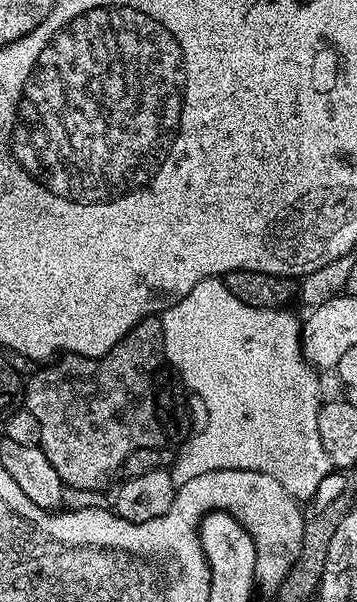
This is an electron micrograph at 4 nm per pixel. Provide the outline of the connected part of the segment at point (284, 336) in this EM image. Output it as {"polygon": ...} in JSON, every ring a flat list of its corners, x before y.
{"polygon":[[221,278,199,282,199,286,195,286,195,290,191,290,191,294,187,294,187,298,175,302,170,308,160,313,159,319,163,326,164,359,168,363,169,360,173,363,171,365,172,371,176,373,193,396,197,395,205,403,205,412,209,415,205,420,205,429,202,432,194,431,189,439,176,449,171,465,174,485,186,484,191,482,191,478,199,478,199,474,211,474,215,470,251,470,259,474,267,474,267,478,275,478,275,482,279,482,283,486,283,490,287,490,287,494,291,497,312,498,319,482,323,482,323,478,327,478,327,474,334,471,334,466,327,450,323,450,323,440,319,438,318,418,323,395,321,396,321,384,317,381,318,369,313,367,303,351,302,321,296,320,289,310,256,308,255,306,247,306,247,302,239,302,239,298,235,298,235,294,231,294,231,290,227,290,225,281]]}

